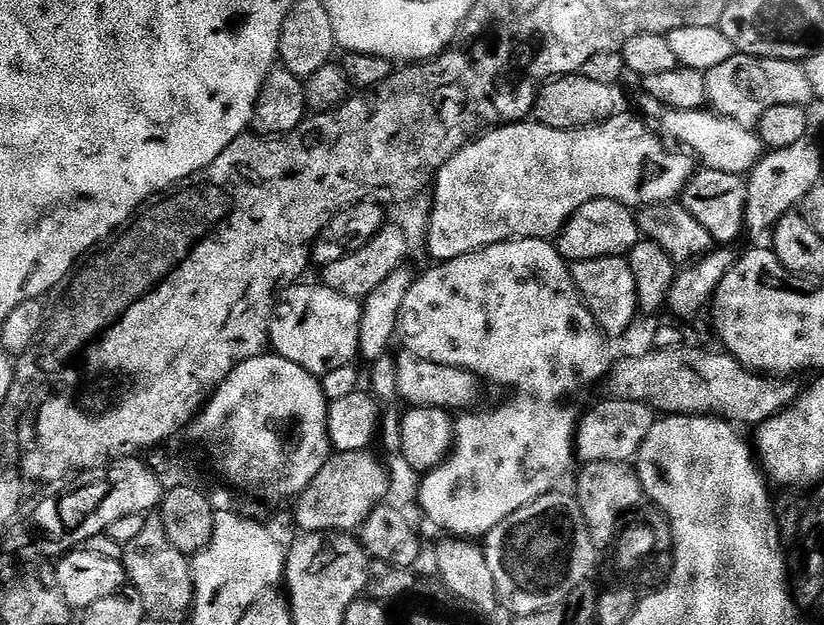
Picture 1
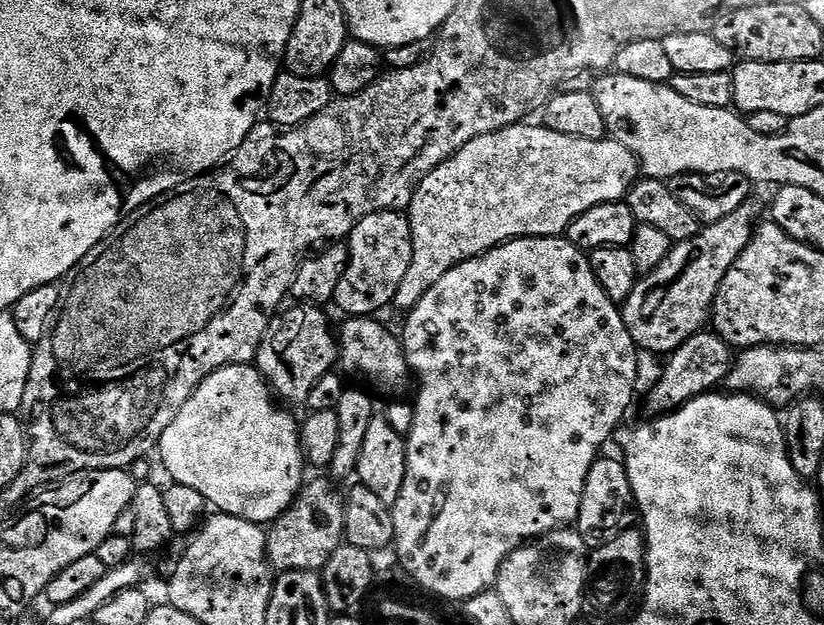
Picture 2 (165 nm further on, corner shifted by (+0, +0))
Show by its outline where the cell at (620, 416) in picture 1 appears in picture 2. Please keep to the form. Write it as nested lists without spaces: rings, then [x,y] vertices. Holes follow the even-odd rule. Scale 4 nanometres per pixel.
[[[701,330],[667,357],[668,365],[660,376],[660,381],[652,388],[648,396],[648,404],[653,408],[653,413],[667,414],[674,412],[691,400],[694,396],[702,396],[705,392],[719,389],[727,381],[730,367],[730,346],[715,331]]]

